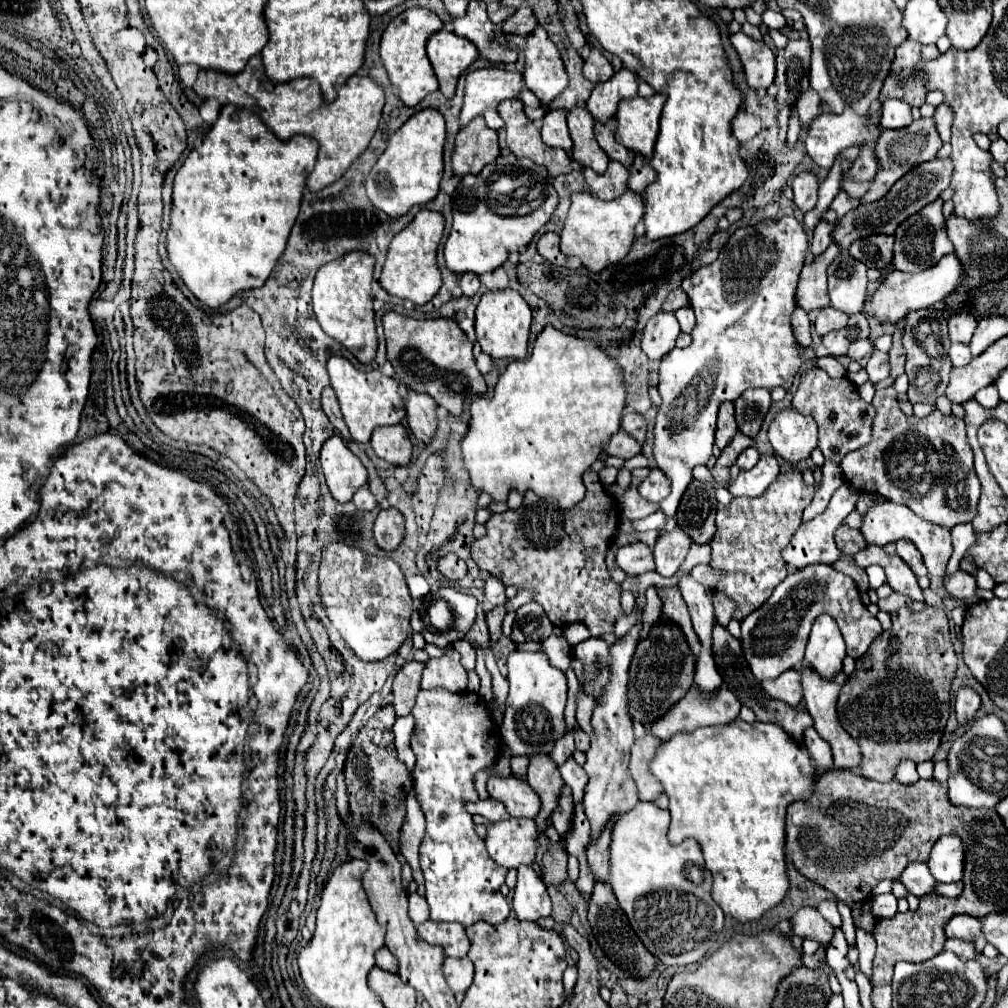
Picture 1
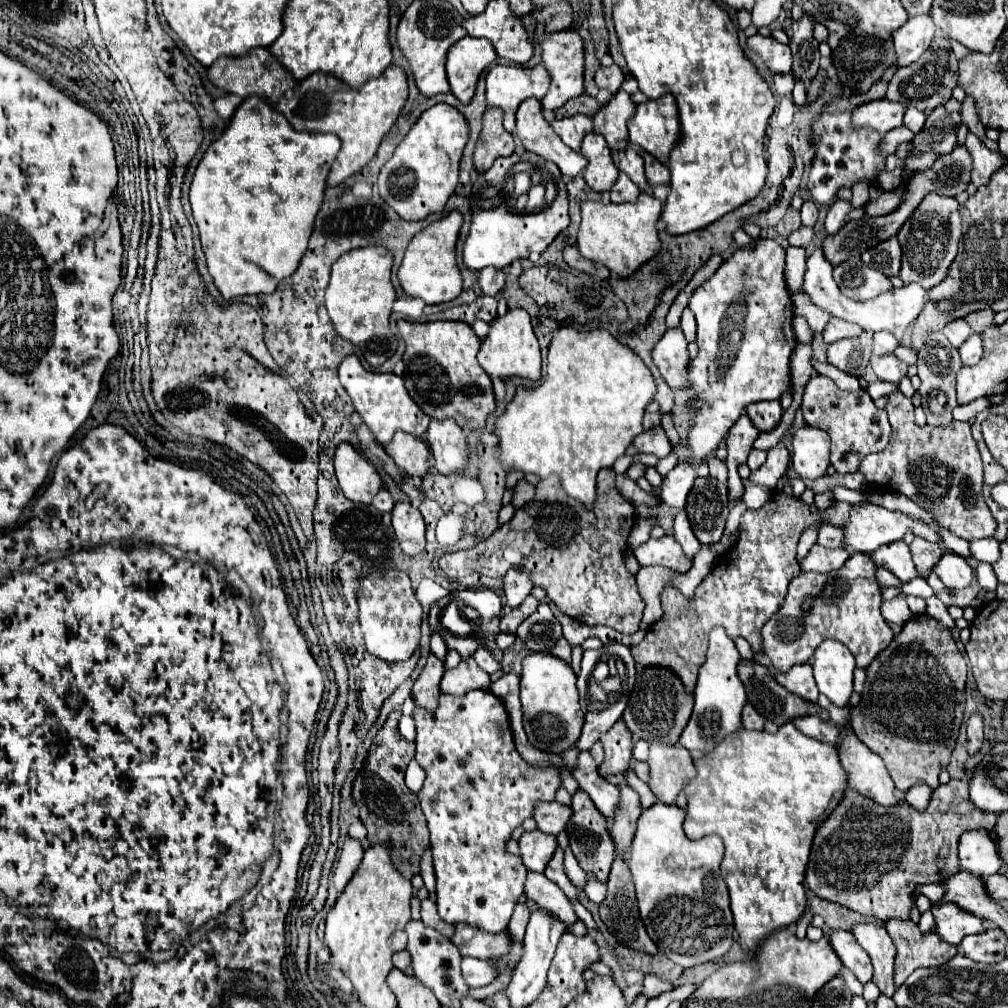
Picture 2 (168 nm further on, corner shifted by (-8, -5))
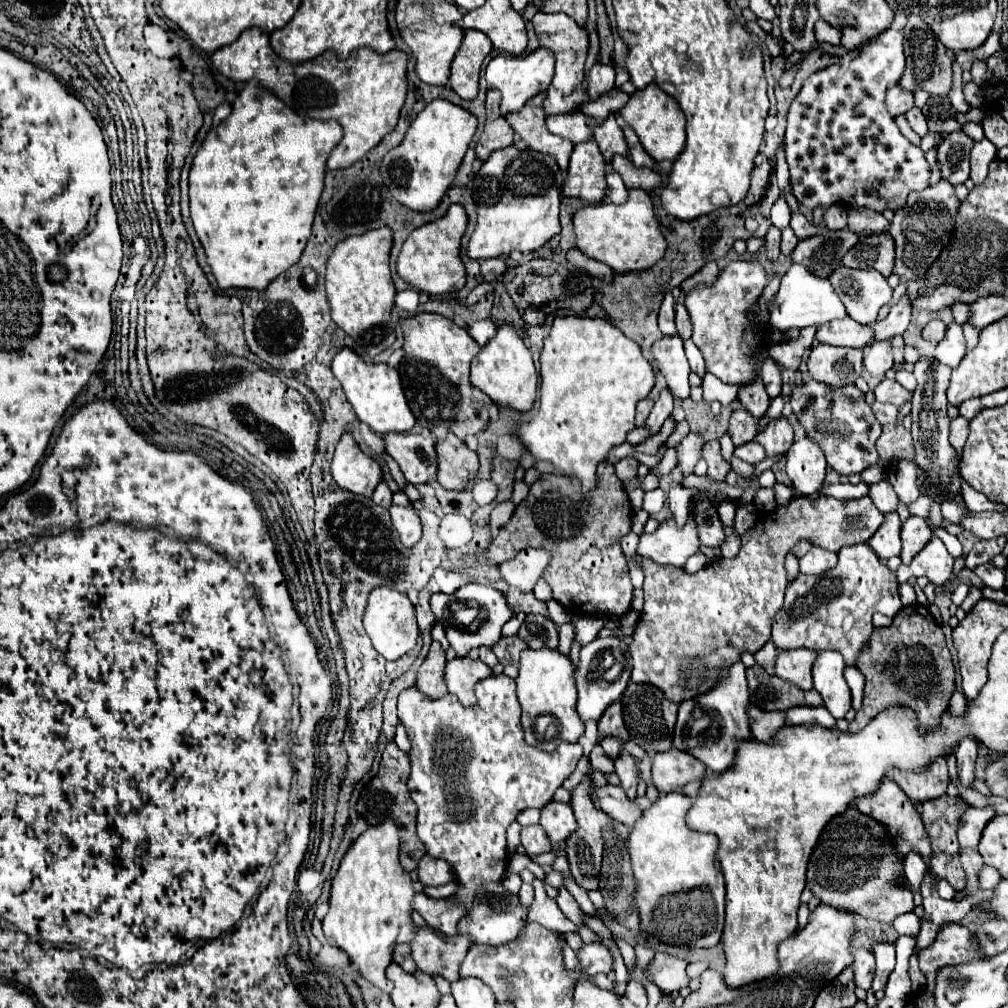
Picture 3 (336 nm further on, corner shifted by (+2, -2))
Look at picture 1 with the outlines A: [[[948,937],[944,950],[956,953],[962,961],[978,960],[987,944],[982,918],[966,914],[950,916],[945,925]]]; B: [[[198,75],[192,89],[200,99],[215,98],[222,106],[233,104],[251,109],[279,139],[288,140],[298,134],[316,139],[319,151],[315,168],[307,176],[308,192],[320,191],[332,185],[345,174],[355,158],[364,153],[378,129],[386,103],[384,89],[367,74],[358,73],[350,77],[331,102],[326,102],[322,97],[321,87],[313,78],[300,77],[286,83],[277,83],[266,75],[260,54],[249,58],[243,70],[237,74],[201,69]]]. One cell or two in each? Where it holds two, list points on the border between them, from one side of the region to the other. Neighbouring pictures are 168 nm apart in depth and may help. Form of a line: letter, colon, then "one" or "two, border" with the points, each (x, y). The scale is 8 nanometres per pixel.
A: two, border (948, 938), (956, 937), (969, 940), (980, 953)
B: one

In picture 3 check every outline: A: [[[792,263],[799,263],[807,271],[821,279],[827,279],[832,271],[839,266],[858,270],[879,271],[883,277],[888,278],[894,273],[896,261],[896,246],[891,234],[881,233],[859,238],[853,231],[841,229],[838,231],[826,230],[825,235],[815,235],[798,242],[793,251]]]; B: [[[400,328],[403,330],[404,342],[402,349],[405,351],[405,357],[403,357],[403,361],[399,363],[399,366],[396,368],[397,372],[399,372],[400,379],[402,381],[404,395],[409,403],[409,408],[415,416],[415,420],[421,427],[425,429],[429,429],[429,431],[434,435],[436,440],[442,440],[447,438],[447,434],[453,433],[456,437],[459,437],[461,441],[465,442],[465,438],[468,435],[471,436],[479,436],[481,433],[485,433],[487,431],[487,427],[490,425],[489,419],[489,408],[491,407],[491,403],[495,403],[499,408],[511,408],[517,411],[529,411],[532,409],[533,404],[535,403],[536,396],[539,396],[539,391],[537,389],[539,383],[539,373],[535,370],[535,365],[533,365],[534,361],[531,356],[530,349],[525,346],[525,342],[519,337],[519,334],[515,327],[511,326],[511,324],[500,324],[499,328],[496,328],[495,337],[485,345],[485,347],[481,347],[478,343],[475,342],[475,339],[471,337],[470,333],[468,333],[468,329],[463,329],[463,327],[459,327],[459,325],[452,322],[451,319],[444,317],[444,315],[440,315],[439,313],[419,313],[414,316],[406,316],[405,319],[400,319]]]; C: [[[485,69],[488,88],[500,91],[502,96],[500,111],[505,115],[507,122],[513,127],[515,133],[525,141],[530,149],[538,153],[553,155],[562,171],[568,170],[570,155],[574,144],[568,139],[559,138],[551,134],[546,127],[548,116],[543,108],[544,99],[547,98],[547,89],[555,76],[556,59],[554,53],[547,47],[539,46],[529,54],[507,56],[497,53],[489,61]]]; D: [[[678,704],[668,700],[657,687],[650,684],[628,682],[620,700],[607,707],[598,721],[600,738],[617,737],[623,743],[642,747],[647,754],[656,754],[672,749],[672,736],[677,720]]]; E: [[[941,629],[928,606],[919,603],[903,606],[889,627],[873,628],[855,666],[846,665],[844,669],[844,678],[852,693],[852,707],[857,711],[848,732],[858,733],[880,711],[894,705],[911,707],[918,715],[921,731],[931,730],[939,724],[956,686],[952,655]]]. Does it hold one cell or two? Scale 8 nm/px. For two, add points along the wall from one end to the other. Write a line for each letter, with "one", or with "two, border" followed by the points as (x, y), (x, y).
A: two, border (859, 238), (840, 260), (842, 265)
B: two, border (482, 347), (471, 360), (468, 379), (493, 402)
C: two, border (545, 92), (539, 92), (533, 96), (520, 109), (504, 114)
D: two, border (620, 700), (623, 722), (628, 732), (629, 742)
E: two, border (855, 665), (864, 677), (862, 699), (858, 711)

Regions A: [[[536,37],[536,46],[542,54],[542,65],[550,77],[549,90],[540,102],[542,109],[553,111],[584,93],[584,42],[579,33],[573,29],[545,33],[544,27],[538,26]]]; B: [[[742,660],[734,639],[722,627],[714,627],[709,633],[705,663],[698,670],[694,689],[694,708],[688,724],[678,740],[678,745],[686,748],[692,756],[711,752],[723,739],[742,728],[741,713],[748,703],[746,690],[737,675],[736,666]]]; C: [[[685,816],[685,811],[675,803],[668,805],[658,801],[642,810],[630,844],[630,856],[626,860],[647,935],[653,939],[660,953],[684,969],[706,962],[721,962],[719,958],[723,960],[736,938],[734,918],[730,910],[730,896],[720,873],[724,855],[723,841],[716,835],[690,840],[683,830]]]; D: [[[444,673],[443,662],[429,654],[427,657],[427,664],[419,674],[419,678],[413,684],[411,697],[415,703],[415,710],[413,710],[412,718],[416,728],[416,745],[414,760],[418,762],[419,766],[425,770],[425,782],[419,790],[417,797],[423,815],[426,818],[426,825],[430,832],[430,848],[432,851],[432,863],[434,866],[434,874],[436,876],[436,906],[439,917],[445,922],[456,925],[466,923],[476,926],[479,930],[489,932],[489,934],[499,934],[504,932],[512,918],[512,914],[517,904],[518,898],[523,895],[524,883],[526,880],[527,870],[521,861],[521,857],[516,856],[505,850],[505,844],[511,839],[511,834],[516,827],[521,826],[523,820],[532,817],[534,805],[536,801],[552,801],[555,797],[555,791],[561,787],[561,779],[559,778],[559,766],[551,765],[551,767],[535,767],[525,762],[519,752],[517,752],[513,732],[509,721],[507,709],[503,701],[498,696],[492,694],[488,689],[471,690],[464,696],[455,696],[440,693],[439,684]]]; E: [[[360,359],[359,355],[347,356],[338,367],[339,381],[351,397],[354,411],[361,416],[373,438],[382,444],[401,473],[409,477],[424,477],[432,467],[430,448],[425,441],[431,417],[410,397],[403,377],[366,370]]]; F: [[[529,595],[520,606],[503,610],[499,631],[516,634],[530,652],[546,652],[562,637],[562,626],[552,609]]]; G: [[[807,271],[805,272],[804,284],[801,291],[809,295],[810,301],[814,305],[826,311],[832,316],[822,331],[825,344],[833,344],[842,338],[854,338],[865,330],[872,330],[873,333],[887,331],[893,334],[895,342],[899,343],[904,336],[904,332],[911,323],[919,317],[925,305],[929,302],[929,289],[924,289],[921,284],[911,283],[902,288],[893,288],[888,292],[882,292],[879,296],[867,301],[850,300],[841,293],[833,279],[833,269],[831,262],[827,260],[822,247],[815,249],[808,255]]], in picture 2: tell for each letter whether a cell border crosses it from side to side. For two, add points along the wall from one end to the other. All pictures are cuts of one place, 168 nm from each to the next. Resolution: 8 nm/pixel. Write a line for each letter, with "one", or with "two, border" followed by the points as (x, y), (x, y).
A: one
B: one
C: one
D: two, border (440, 693), (434, 709), (425, 710), (419, 706), (416, 707)
E: two, border (424, 438), (417, 437), (400, 429), (383, 446)
F: two, border (539, 603), (516, 628), (516, 633)
G: two, border (832, 317), (836, 316), (856, 323), (864, 330)

